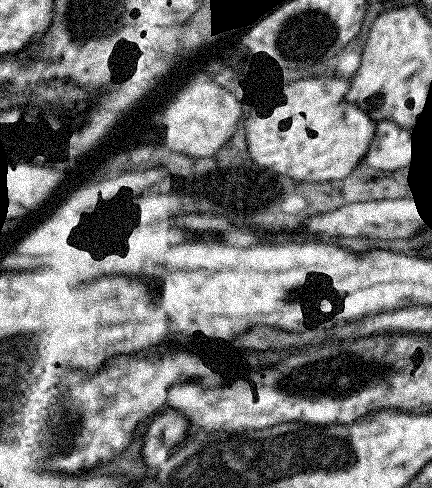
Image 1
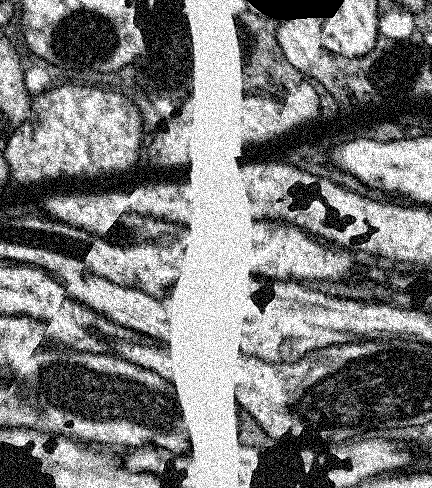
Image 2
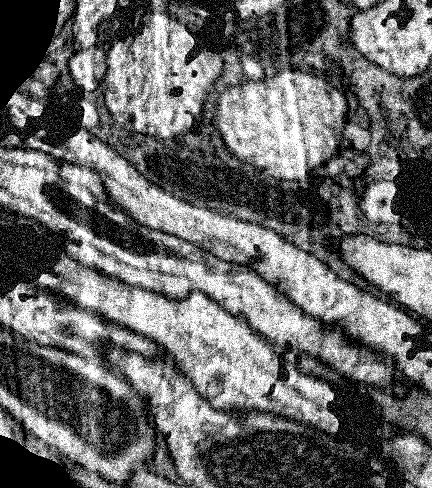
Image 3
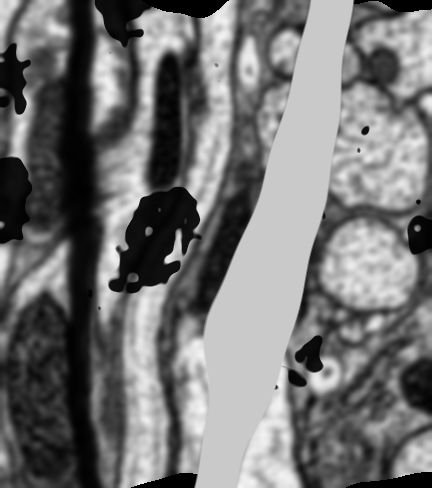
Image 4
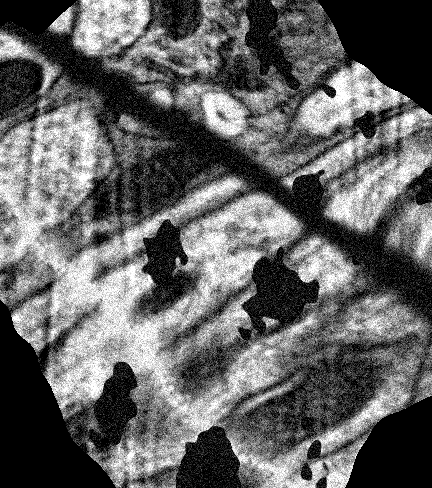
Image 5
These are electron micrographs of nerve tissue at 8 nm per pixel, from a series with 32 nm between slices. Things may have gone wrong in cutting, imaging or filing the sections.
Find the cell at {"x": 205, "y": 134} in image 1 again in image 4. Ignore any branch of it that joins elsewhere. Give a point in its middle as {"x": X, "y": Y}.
{"x": 363, "y": 269}

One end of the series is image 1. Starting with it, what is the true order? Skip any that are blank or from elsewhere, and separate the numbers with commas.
1, 5, 3, 2, 4

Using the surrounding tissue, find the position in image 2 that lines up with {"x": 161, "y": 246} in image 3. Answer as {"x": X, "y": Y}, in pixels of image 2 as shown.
{"x": 138, "y": 233}

